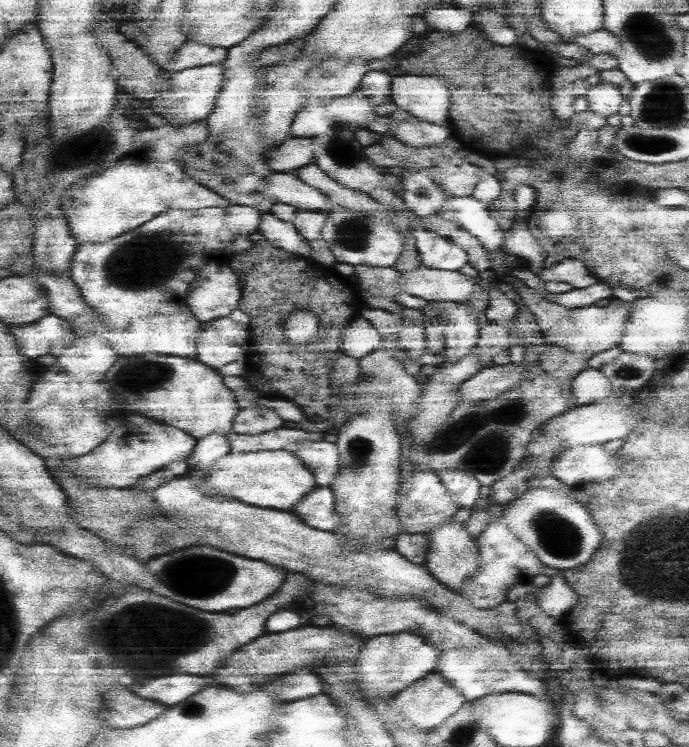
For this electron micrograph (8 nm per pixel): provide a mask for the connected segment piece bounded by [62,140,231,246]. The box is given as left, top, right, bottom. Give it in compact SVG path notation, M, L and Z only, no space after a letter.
M158 140L152 162L114 164L110 170L102 172L96 178L84 178L80 180L80 184L73 184L64 193L62 210L76 245L108 243L116 239L116 236L152 220L156 214L170 209L228 207L231 204L229 200L192 177L184 176L184 172L176 168L174 156L177 150L178 143Z

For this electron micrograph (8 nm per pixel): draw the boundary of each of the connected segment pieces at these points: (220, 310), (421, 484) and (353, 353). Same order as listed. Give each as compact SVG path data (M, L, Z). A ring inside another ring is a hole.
M210 264L210 266L202 266L200 270L196 270L196 278L194 278L194 272L193 272L193 280L190 281L188 286L190 286L190 292L188 292L188 306L193 310L193 315L196 316L198 320L203 321L211 321L214 320L214 318L222 318L222 316L228 316L235 308L238 308L238 300L242 298L242 288L243 284L239 281L238 276L232 271L232 269L227 264L220 264L220 266L216 266L216 264Z
M417 470L415 475L411 474L406 477L401 488L406 489L406 494L397 507L397 515L406 533L426 533L450 520L456 511L462 508L452 500L435 471Z
M358 317L344 333L342 350L348 356L362 358L368 352L374 351L378 342L380 342L380 333L364 317ZM362 346L370 350L362 350Z

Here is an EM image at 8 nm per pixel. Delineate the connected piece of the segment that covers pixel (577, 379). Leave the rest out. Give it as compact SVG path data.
M588 368L571 378L569 391L580 405L600 402L612 394L612 386L600 370Z

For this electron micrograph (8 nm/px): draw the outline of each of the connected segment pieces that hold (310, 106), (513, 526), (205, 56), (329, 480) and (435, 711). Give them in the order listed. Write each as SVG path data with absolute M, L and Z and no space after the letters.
M336 96L336 98L308 98L308 104L300 109L294 124L290 125L293 137L310 137L330 134L338 126L350 126L356 122L368 124L366 119L375 118L368 112L370 104L361 96Z
M532 488L511 502L503 511L503 521L545 565L564 570L574 568L586 564L600 548L603 535L588 508L568 498L564 490Z
M186 42L176 52L178 52L178 58L170 62L168 66L168 70L174 70L174 72L206 64L220 64L228 56L226 48L202 46L202 44L192 44L192 42Z
M334 440L297 441L283 447L290 454L296 454L308 466L315 476L315 481L320 487L328 487L333 483L335 474L339 469L339 450Z
M430 672L429 675L395 694L394 700L391 700L387 708L379 710L379 712L381 717L390 720L392 724L396 724L395 726L399 726L401 730L430 731L431 729L440 728L467 701L467 698L462 696L456 688L450 686L446 679L438 673Z

